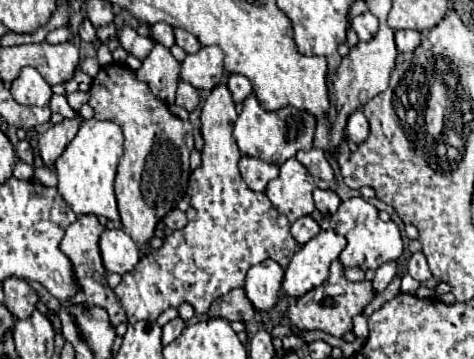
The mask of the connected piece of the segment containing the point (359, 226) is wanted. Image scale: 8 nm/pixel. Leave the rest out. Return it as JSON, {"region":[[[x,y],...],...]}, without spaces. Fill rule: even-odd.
{"region":[[[362,197],[342,201],[338,211],[330,217],[330,225],[336,233],[340,233],[348,239],[346,249],[338,257],[344,267],[362,267],[364,271],[366,269],[376,271],[380,265],[384,265],[388,261],[398,261],[398,257],[402,255],[404,243],[402,243],[402,237],[400,237],[396,223],[382,221],[378,217],[378,209],[374,205],[370,205],[368,201],[364,201]]]}

